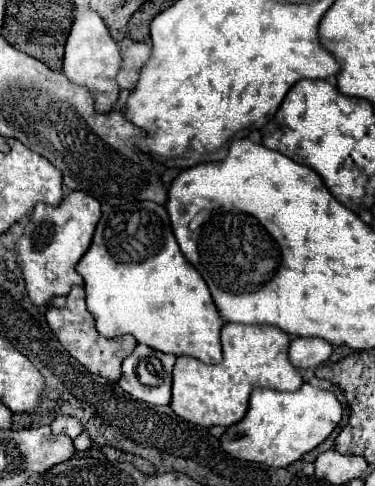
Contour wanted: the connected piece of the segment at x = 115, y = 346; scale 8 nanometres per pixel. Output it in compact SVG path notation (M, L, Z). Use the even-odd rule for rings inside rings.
M72 287L72 291L68 293L68 303L64 309L56 309L50 307L46 313L48 325L54 333L54 337L62 343L64 351L68 351L78 363L82 363L88 371L108 379L108 381L118 381L122 371L122 359L128 357L134 347L136 347L136 339L132 335L124 335L124 337L116 337L116 339L106 339L102 337L96 327L92 325L92 315L86 309L86 301L84 301L84 287Z

